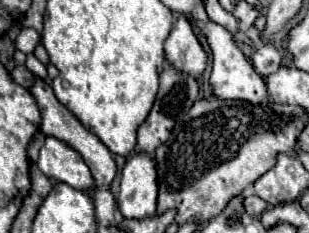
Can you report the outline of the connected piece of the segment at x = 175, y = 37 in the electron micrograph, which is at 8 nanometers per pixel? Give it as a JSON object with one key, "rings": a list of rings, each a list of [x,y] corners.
{"rings":[[[179,16],[165,42],[165,56],[177,70],[201,76],[207,66],[207,52],[193,32],[193,24],[187,16]]]}

